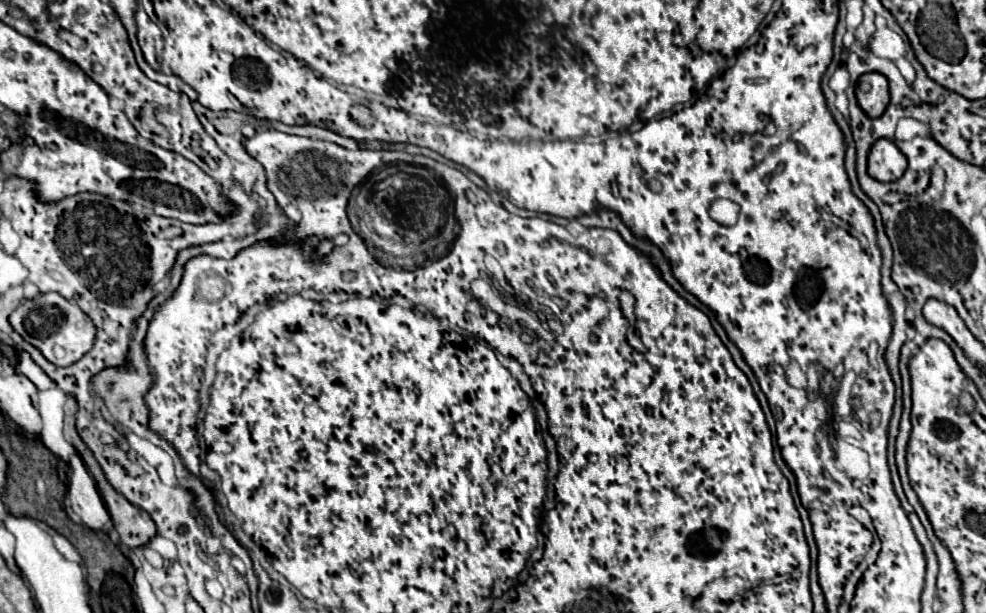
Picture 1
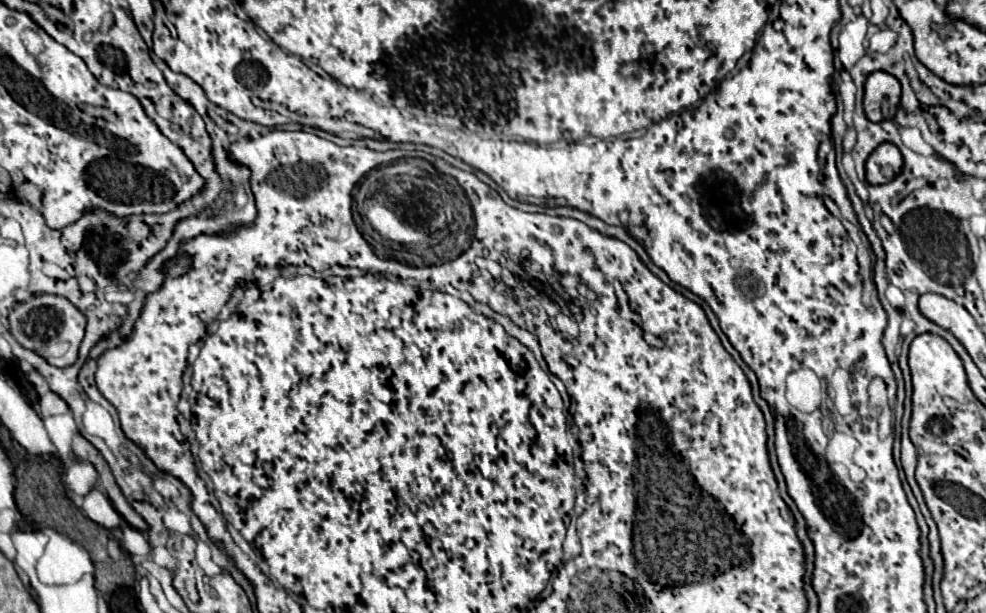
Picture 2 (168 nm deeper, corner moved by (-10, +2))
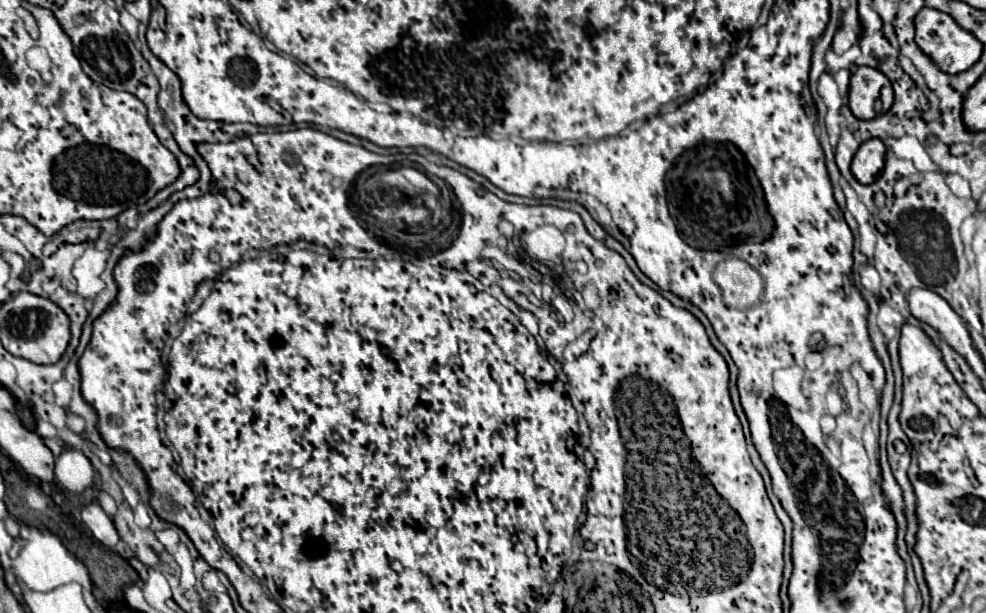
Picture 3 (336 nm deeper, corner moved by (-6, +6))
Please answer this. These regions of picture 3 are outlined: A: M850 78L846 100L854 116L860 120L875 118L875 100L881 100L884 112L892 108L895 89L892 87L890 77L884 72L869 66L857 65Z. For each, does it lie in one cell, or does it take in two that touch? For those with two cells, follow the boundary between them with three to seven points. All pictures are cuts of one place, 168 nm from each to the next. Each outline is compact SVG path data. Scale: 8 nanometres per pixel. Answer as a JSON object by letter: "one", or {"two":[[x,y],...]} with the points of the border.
{"A":"one"}

